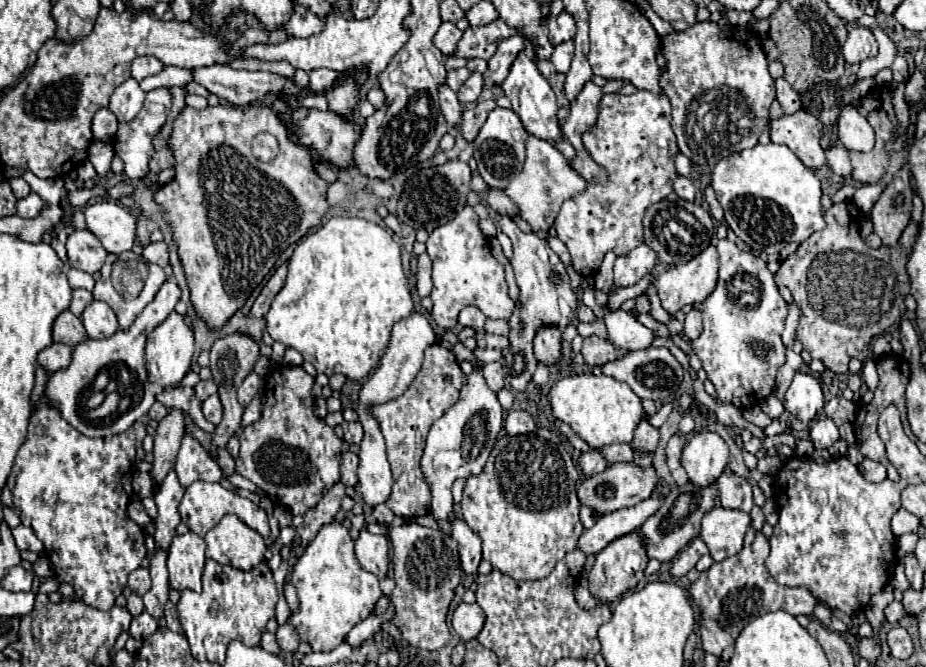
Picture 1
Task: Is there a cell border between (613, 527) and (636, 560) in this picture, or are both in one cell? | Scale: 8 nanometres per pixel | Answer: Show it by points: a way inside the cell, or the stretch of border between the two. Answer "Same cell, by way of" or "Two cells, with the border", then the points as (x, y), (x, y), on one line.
Two cells, with the border (596, 555), (608, 546), (610, 542), (616, 540), (616, 538), (634, 532), (634, 530), (639, 530)

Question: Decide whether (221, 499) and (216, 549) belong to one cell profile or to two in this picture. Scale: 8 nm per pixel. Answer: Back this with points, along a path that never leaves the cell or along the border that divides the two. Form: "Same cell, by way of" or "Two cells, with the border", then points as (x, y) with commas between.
Two cells, with the border (204, 537), (208, 530), (216, 526), (226, 514), (235, 514), (246, 526), (256, 530), (266, 540)

